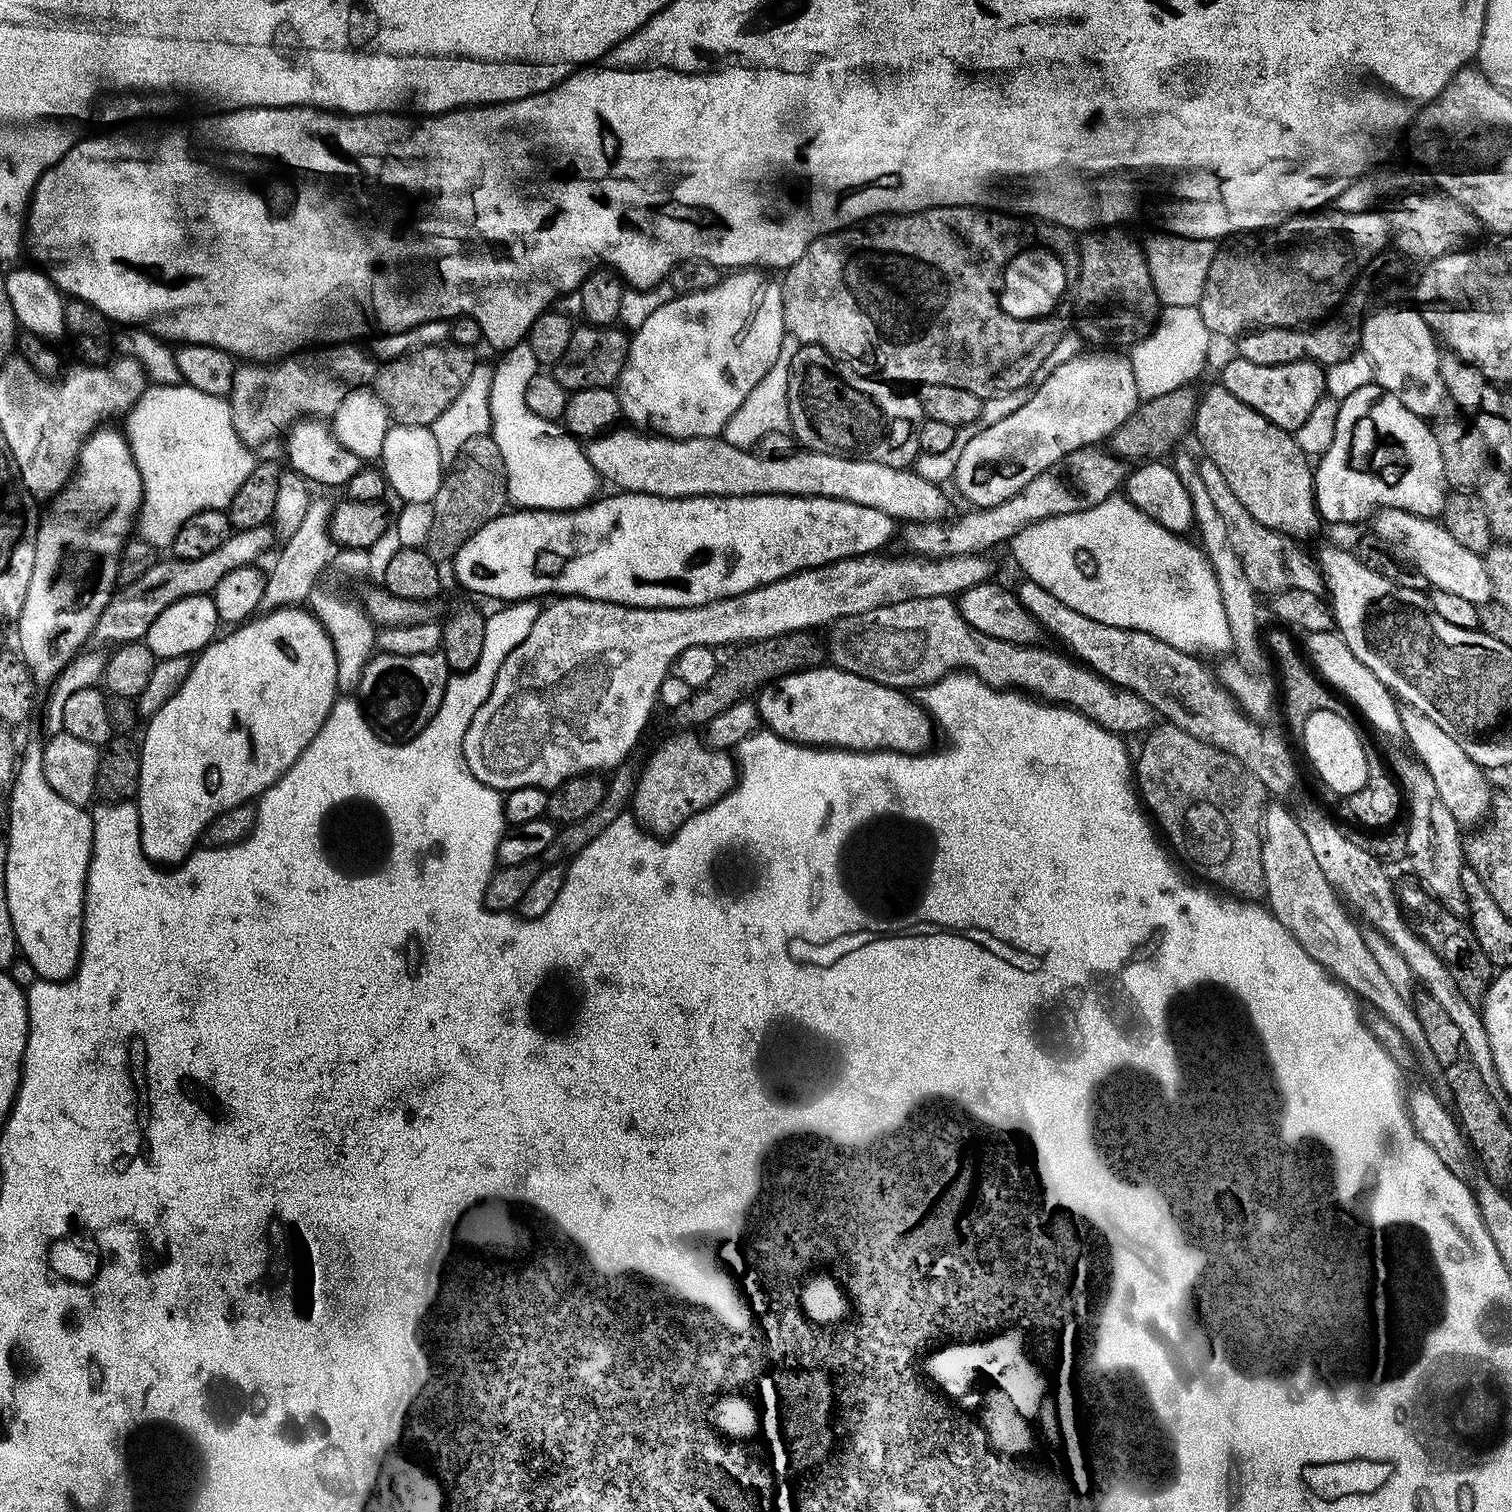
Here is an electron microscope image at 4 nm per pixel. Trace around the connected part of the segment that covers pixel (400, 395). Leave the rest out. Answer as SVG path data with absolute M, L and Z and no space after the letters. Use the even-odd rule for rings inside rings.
M451 342L413 348L411 352L393 356L387 362L381 363L370 387L386 406L389 417L395 423L429 427L454 402L454 398L469 381L478 361L476 354L473 349L463 348Z

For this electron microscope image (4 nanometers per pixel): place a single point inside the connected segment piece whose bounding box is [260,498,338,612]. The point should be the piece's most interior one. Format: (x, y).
(309, 549)

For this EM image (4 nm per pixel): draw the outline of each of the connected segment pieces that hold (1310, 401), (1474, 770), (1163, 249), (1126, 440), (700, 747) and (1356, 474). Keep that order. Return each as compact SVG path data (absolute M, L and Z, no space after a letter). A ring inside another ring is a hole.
M1233 358L1224 368L1222 383L1238 402L1246 402L1246 406L1258 410L1258 414L1270 418L1274 426L1295 434L1302 422L1310 418L1318 402L1325 399L1324 373L1325 369L1314 360L1290 362L1286 366L1258 366L1258 362Z
M1401 707L1400 721L1404 727L1403 739L1408 739L1408 744L1412 747L1411 755L1424 764L1430 777L1434 778L1438 795L1442 798L1442 805L1450 810L1457 823L1466 826L1482 819L1487 810L1489 813L1490 796L1488 800L1488 782L1484 778L1485 773L1480 765L1469 758L1466 750L1462 750L1462 746L1458 746L1458 742L1454 742L1454 738L1450 738L1446 730L1434 726L1434 722L1430 722L1430 718L1426 718L1426 714L1422 714L1416 708Z
M1159 234L1143 241L1144 261L1150 274L1156 296L1164 306L1197 306L1202 298L1202 286L1206 286L1206 274L1210 274L1210 262L1214 262L1218 244L1214 240L1191 240L1185 236Z
M1184 385L1178 390L1162 394L1159 398L1143 401L1137 405L1130 418L1115 429L1108 438L1109 449L1121 459L1129 462L1158 460L1173 451L1172 446L1188 431L1191 431L1196 419L1199 397L1191 385Z
M676 730L668 736L648 756L644 769L639 769L636 777L636 789L631 798L630 812L640 827L649 834L667 838L677 832L694 814L714 806L724 795L732 791L738 779L738 765L727 751L710 748L695 731Z
M1375 382L1354 390L1339 405L1334 438L1314 468L1321 521L1329 520L1332 524L1367 521L1381 508L1439 517L1450 492L1433 425Z

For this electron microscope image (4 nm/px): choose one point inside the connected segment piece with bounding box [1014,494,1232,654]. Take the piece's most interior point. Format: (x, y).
(1113, 563)

